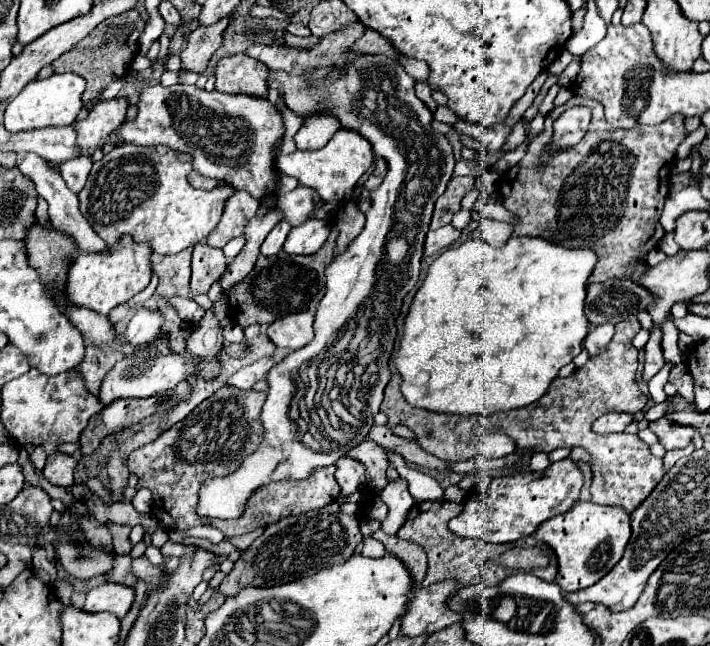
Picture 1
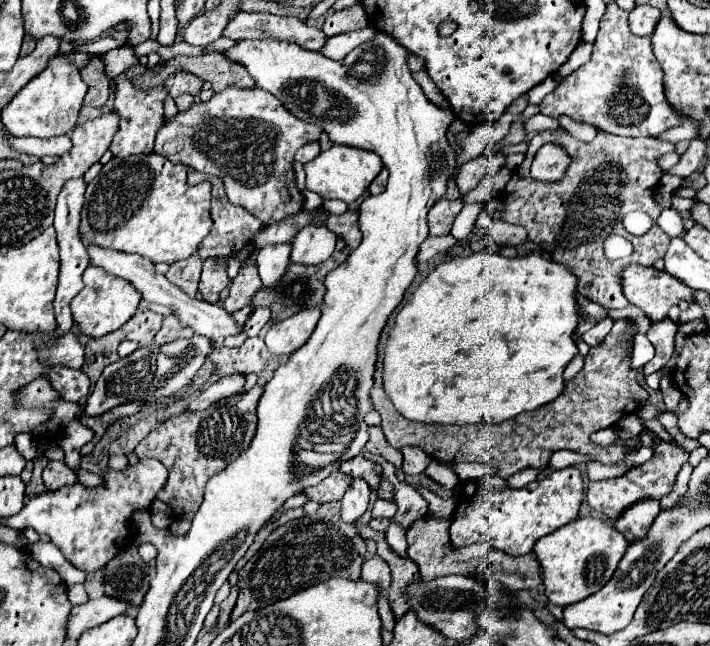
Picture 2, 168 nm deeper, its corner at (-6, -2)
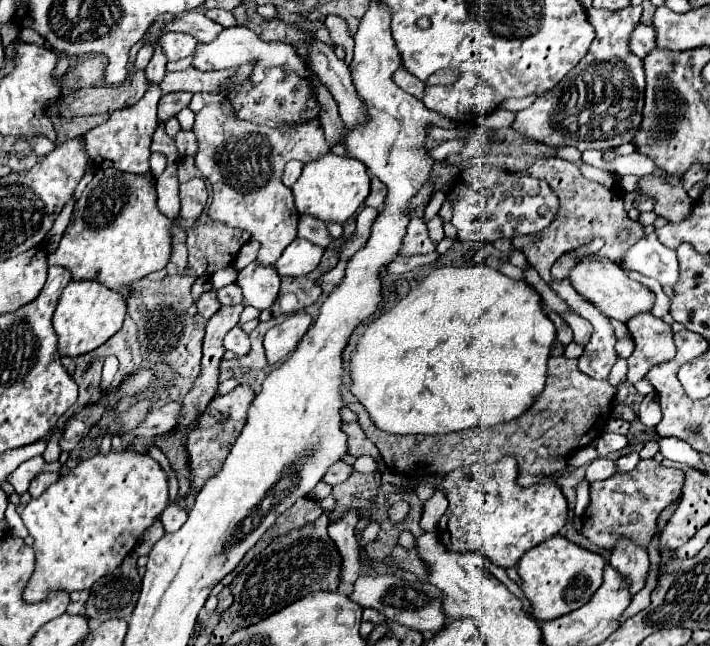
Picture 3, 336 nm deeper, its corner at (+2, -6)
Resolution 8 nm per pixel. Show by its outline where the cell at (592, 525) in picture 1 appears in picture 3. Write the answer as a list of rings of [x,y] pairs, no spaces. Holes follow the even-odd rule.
[[[555,535],[527,551],[527,555],[523,555],[517,563],[517,573],[523,581],[521,591],[531,603],[531,619],[543,623],[583,607],[583,603],[587,603],[587,599],[591,599],[591,595],[599,589],[603,567],[605,559],[601,555],[581,549],[561,535]]]

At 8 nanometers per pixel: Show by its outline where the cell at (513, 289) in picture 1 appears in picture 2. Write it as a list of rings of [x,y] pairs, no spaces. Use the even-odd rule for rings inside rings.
[[[479,251],[469,257],[455,257],[451,261],[445,261],[437,265],[425,281],[417,287],[413,297],[407,301],[407,305],[401,309],[401,313],[395,319],[395,327],[389,333],[387,345],[385,345],[385,385],[383,389],[391,397],[395,409],[405,415],[411,421],[421,423],[443,423],[443,425],[469,425],[469,423],[501,423],[507,419],[517,417],[519,413],[533,411],[553,399],[557,399],[565,387],[563,383],[563,371],[571,363],[573,357],[579,355],[577,345],[573,341],[577,323],[579,323],[579,305],[575,299],[575,275],[567,273],[565,267],[559,267],[559,263],[551,263],[547,257],[543,257],[539,251],[529,251],[523,257],[503,257],[499,253],[491,251]]]

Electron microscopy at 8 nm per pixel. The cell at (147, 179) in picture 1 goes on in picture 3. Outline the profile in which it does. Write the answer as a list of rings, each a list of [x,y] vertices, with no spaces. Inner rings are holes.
[[[99,169],[89,185],[85,187],[81,199],[77,201],[71,217],[71,225],[67,227],[57,251],[49,255],[49,265],[59,265],[71,271],[73,281],[99,281],[107,289],[121,291],[123,287],[131,285],[137,279],[147,277],[153,271],[163,269],[169,263],[169,253],[171,253],[171,227],[181,225],[183,229],[189,229],[195,225],[199,219],[205,203],[207,203],[207,189],[203,179],[191,179],[181,185],[181,217],[179,219],[167,219],[165,215],[159,213],[157,205],[157,193],[155,193],[155,183],[147,181],[137,175],[123,173],[119,169]]]

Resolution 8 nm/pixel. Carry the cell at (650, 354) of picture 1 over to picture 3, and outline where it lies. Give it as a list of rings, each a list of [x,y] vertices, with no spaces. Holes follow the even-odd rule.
[[[651,313],[635,315],[625,325],[635,343],[635,349],[627,359],[627,383],[635,385],[639,379],[647,375],[651,367],[671,361],[675,357],[673,329],[663,319],[657,319]]]

